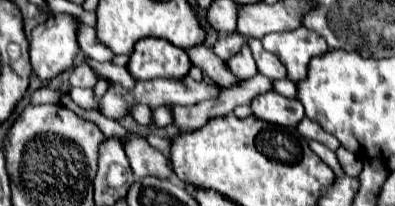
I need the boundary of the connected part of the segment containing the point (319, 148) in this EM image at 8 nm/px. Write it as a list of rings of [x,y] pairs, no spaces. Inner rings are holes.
[[[310,141],[310,147],[312,147],[312,151],[336,173],[336,177],[342,177],[342,175],[344,175],[344,169],[340,169],[342,165],[340,165],[340,161],[338,161],[338,157],[336,157],[334,151],[330,151],[328,147],[324,147],[324,145],[316,143],[316,141]]]

